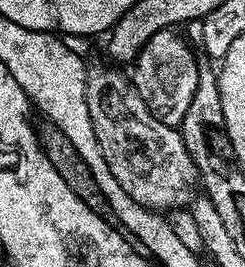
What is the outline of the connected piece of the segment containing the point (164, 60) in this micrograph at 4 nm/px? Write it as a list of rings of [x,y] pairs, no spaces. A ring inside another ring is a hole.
[[[171,29],[152,36],[132,64],[132,78],[134,88],[140,97],[144,97],[144,105],[148,105],[152,117],[156,117],[156,121],[164,121],[164,125],[169,127],[181,128],[192,93],[196,93],[200,59],[194,56],[195,48],[178,33]]]

